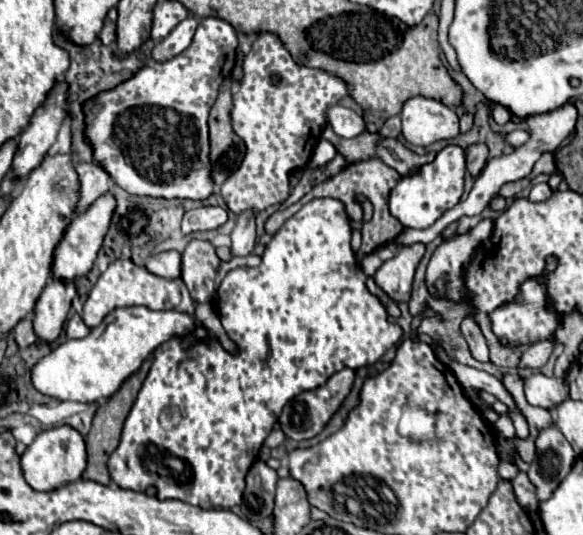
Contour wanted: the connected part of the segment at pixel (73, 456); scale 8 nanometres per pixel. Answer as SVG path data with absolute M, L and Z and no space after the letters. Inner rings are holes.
M68 425L42 431L34 439L34 443L30 447L26 447L26 451L22 453L20 467L22 467L22 475L24 475L26 483L34 491L54 491L54 489L60 489L62 485L74 483L80 479L82 471L86 469L84 439L76 429L72 429Z

